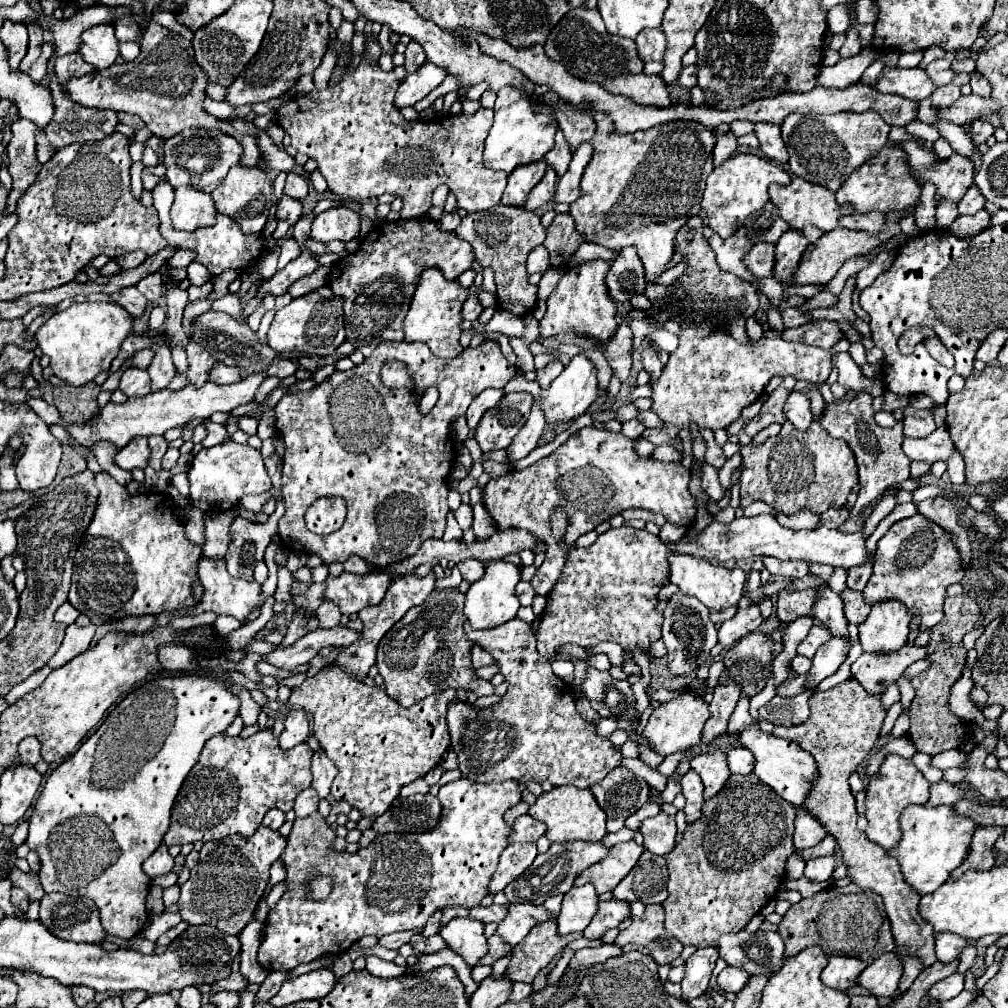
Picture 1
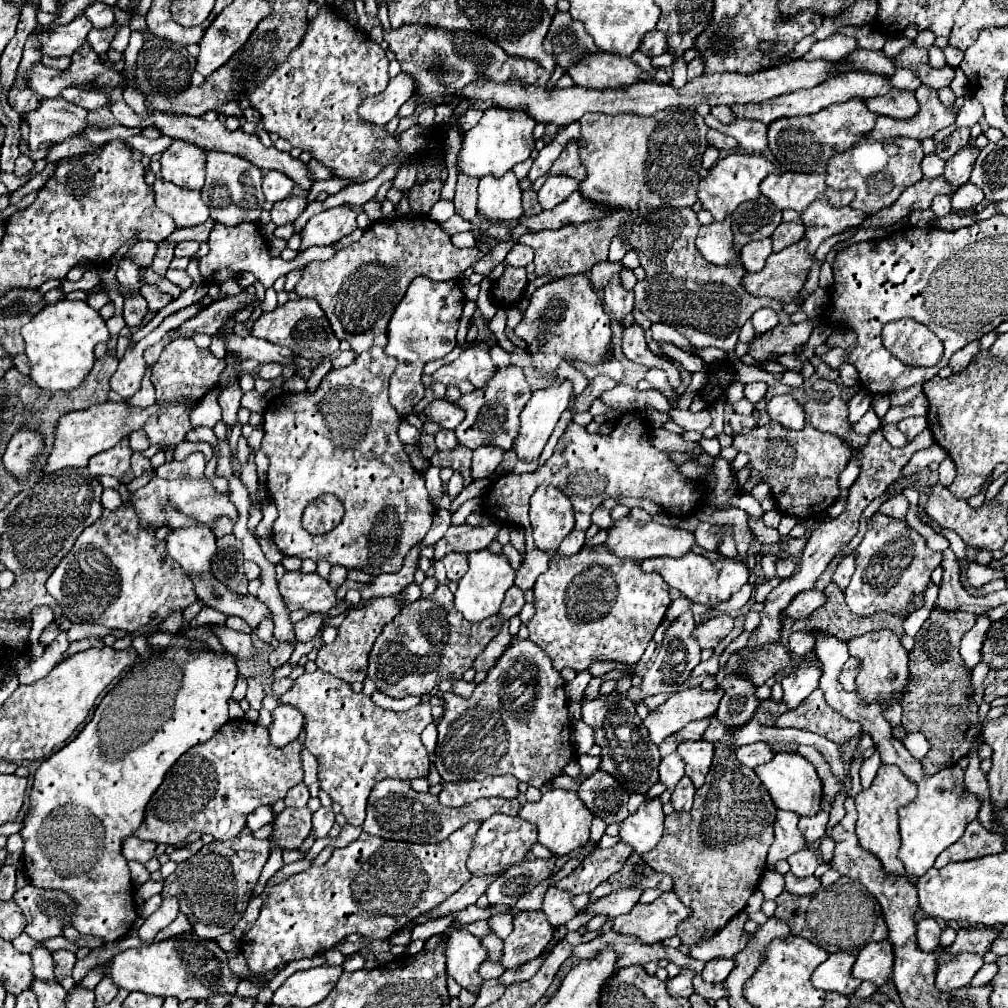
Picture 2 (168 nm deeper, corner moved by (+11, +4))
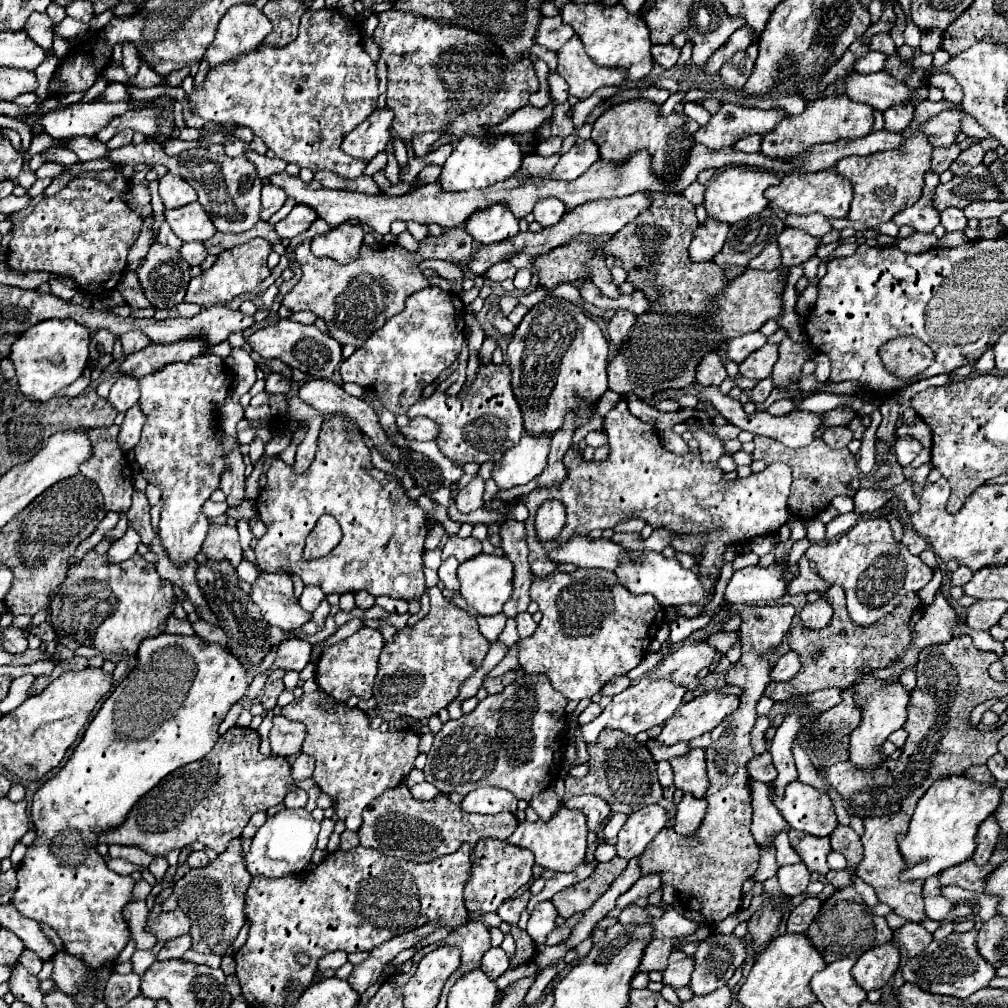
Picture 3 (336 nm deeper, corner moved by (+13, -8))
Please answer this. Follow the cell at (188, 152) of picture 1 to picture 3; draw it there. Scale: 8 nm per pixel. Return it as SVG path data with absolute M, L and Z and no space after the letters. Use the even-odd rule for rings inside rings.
M166 172L160 180L160 196L164 200L166 208L178 208L186 206L196 200L196 192L188 182L180 176L172 176L172 172Z

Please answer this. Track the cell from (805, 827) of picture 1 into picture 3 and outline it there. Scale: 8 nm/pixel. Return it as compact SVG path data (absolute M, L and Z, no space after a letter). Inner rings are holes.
M790 830L788 836L790 836L792 848L798 852L798 856L808 866L808 870L818 872L818 874L830 872L830 868L826 864L826 854L832 850L828 836L818 838L818 836L798 832L798 830Z

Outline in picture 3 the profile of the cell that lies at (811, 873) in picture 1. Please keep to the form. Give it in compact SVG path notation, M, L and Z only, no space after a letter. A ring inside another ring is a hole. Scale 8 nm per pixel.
M802 862L780 868L780 888L788 898L800 896L806 890L808 882L810 882L810 872Z

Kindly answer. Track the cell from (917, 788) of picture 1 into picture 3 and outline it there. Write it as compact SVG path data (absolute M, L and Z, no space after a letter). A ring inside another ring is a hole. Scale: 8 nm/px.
M904 812L878 816L878 818L876 816L864 818L864 834L862 834L864 858L862 858L856 872L866 884L870 884L876 890L878 900L888 904L894 910L894 914L898 914L910 922L920 922L926 918L924 916L924 902L922 902L922 882L900 882L898 880L898 876L904 868L904 860L900 856L896 836L900 832L906 832L908 822L910 822L910 816Z

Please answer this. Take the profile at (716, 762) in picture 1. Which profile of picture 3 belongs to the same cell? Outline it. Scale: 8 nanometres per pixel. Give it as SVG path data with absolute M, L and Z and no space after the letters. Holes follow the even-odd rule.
M694 748L680 758L670 760L674 770L674 784L676 788L690 792L696 798L702 798L708 788L706 778L706 754L702 748Z

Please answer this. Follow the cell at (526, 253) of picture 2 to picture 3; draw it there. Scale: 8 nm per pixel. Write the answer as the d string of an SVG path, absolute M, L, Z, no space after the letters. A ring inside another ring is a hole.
M498 262L498 264L494 264L494 266L488 268L486 276L490 280L494 280L494 282L502 282L506 278L514 278L516 276L516 268L510 262Z

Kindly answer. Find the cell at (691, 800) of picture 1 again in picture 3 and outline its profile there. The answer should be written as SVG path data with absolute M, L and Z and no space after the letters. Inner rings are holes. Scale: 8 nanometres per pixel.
M688 792L682 796L682 800L676 804L676 816L674 816L674 830L678 834L690 834L696 832L706 812L706 800L688 796Z

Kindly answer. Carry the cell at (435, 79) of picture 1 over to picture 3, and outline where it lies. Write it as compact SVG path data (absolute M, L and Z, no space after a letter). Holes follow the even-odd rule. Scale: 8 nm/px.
M376 108L376 112L368 116L368 120L360 122L352 132L348 132L348 136L344 136L342 150L354 158L372 160L392 140L390 128L392 128L390 108Z

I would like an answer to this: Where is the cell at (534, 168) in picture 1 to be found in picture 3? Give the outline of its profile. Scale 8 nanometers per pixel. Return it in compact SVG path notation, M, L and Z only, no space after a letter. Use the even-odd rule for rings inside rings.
M492 204L484 212L474 212L462 226L476 242L494 244L518 232L518 218L512 216L506 204Z

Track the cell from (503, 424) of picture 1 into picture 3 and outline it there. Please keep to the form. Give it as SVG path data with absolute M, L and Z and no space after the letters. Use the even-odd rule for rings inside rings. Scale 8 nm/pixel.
M506 364L480 366L474 384L462 396L446 396L444 392L434 392L430 398L420 398L408 410L408 416L426 416L438 422L440 434L436 438L436 444L442 454L458 466L466 462L500 462L504 452L512 448L524 432L524 418L520 404L512 392L512 376Z

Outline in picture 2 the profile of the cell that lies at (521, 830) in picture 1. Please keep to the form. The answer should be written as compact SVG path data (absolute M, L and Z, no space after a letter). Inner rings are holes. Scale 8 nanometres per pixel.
M494 814L488 820L482 822L480 830L474 836L474 848L470 850L470 856L466 860L466 866L470 868L472 876L500 876L508 868L522 864L530 848L536 844L536 828L534 824L518 818L518 816L506 816L506 814Z

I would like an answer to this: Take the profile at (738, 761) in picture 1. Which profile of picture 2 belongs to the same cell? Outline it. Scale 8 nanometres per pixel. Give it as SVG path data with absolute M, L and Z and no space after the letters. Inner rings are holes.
M756 742L756 744L748 744L748 746L740 746L736 748L736 758L750 766L750 768L756 768L760 764L766 764L774 758L774 748L766 742Z

